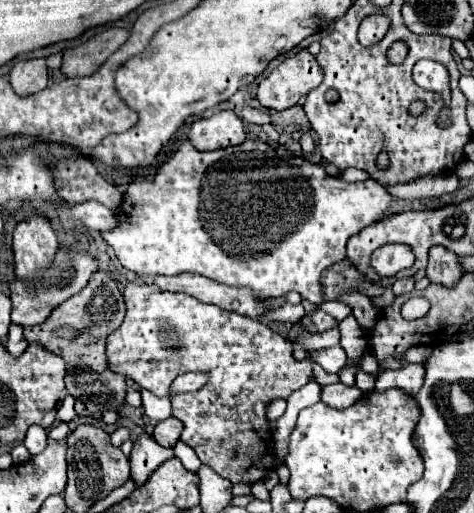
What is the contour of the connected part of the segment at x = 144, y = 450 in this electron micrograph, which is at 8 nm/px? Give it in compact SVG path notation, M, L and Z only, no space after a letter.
M141 436L135 446L133 452L129 456L131 460L131 478L135 480L135 484L143 484L147 480L147 476L167 458L173 456L171 448L163 448L161 444L155 444L153 438L149 436Z

